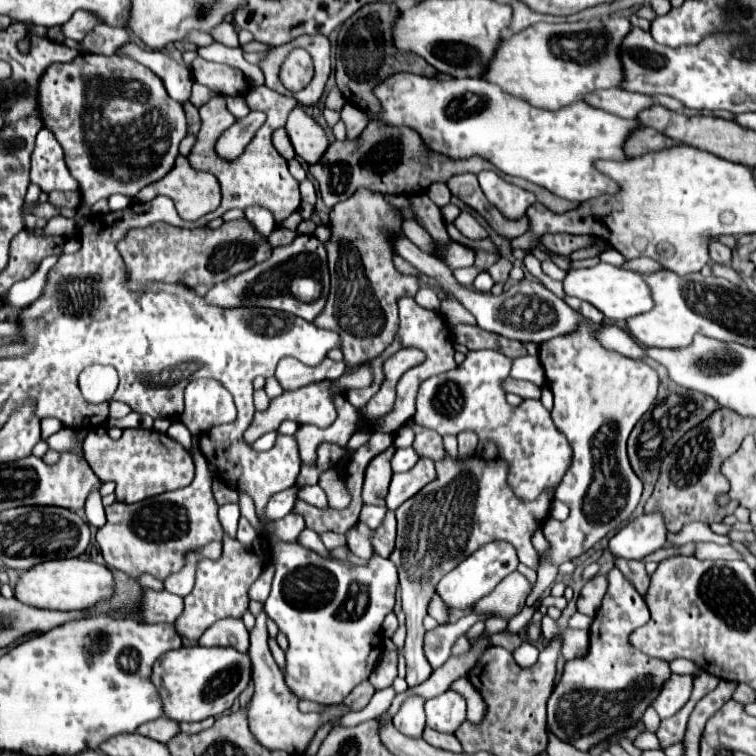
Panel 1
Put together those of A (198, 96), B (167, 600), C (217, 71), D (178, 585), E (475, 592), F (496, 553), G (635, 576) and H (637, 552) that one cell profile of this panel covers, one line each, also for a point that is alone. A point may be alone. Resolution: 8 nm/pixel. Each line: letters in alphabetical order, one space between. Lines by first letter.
A
B
C
D
E F
G
H

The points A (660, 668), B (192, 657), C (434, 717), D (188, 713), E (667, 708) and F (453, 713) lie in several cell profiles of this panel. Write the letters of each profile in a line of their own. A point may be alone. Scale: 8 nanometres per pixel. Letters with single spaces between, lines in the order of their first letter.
A
B D
C F
E

